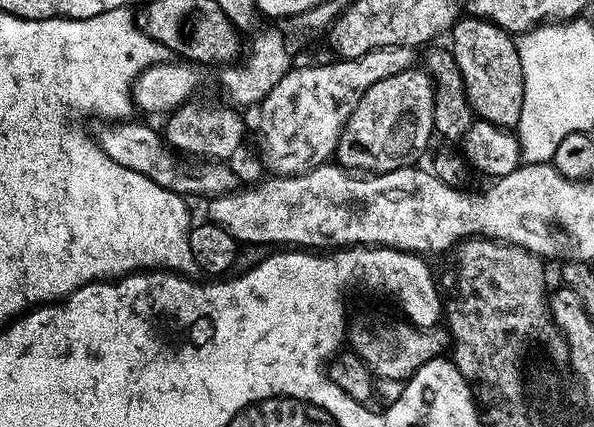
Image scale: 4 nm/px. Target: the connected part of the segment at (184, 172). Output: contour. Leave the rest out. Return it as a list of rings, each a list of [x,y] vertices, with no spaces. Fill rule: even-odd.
[[[109,121],[95,131],[95,138],[103,153],[107,153],[111,161],[119,161],[123,169],[135,169],[135,173],[143,173],[143,177],[155,181],[155,185],[163,185],[176,195],[202,195],[205,201],[238,190],[237,175],[229,168],[228,162],[185,161],[181,167],[182,156],[165,142],[164,134],[158,128],[156,131],[145,123],[133,122]]]

